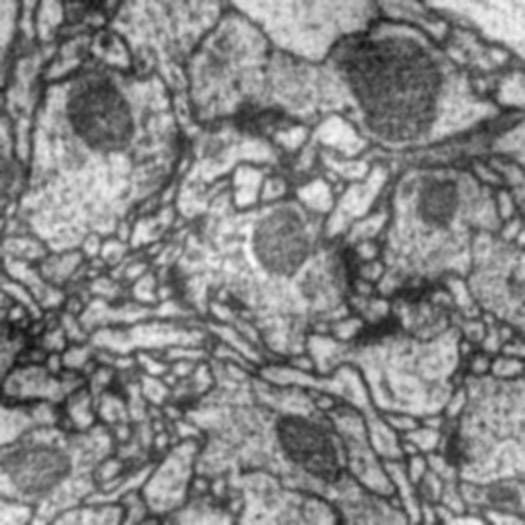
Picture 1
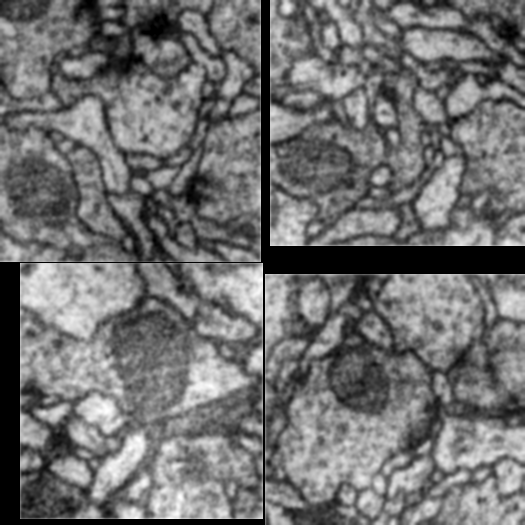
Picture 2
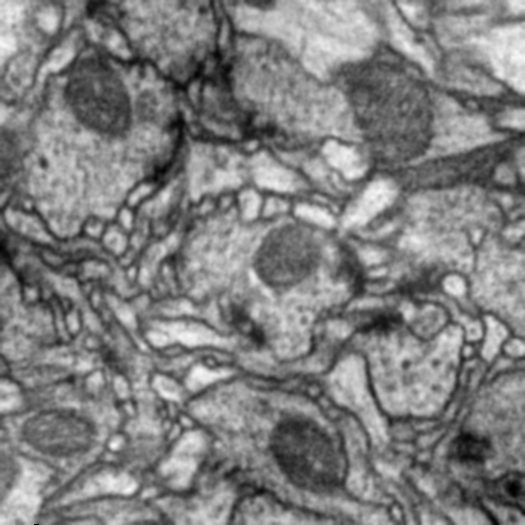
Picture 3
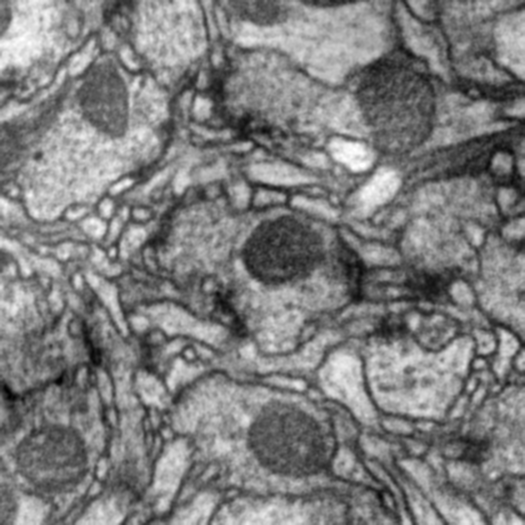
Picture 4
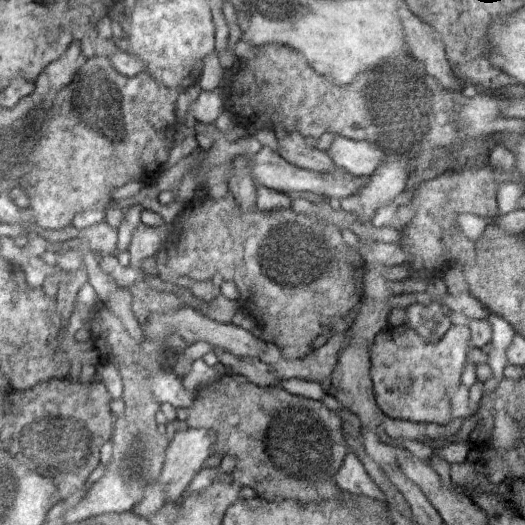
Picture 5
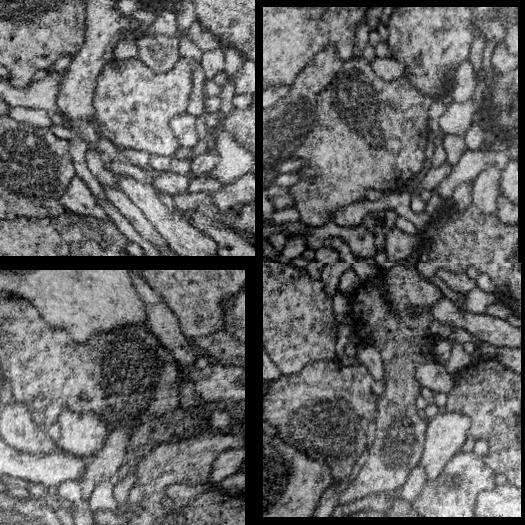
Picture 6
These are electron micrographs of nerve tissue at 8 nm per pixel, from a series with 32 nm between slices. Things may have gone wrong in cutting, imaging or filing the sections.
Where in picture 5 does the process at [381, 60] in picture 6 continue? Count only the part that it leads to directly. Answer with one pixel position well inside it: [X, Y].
[125, 63]

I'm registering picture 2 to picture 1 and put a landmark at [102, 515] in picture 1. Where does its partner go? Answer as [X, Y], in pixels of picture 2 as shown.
[378, 221]

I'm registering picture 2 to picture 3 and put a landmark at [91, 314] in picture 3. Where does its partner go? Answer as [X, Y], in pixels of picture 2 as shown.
[351, 24]

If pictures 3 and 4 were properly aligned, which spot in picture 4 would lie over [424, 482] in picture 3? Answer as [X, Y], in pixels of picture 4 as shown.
[416, 476]

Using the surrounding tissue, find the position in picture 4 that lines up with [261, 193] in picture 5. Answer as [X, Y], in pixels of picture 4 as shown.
[256, 190]

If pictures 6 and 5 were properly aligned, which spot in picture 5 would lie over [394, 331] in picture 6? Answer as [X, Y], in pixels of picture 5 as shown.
[134, 346]

